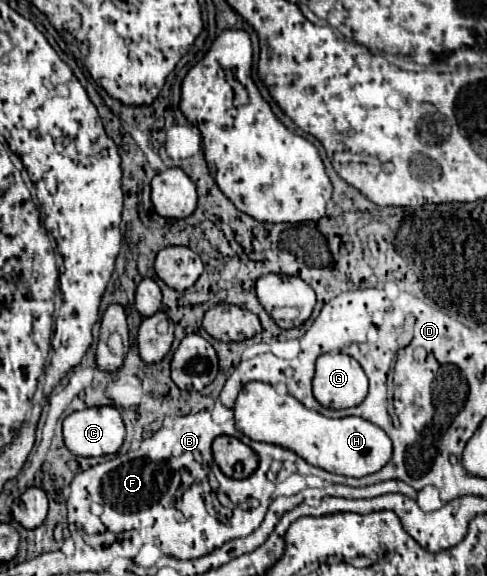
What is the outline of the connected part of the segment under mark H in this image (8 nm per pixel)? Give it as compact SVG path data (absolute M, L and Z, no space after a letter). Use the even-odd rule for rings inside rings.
M247 382L237 396L233 412L237 430L247 438L289 448L309 464L335 474L357 478L373 474L381 470L393 454L389 436L369 420L357 416L327 418L315 410L305 408L291 394L277 394L275 388L265 382Z

